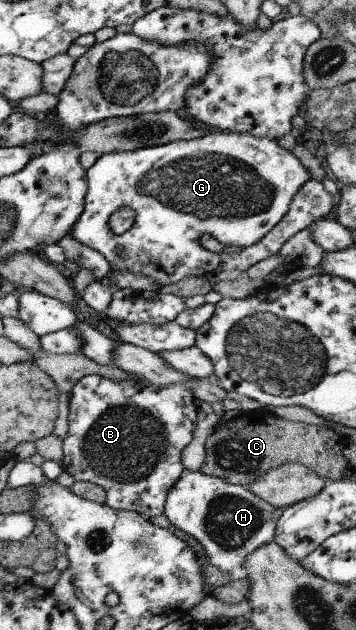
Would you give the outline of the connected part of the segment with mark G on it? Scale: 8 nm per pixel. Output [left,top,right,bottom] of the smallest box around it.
[71,130,309,288]

